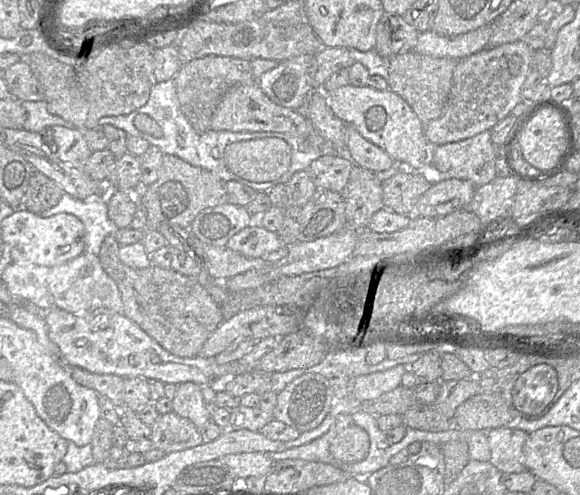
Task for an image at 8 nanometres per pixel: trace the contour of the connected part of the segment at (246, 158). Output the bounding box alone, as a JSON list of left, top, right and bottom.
[99,78,322,192]

